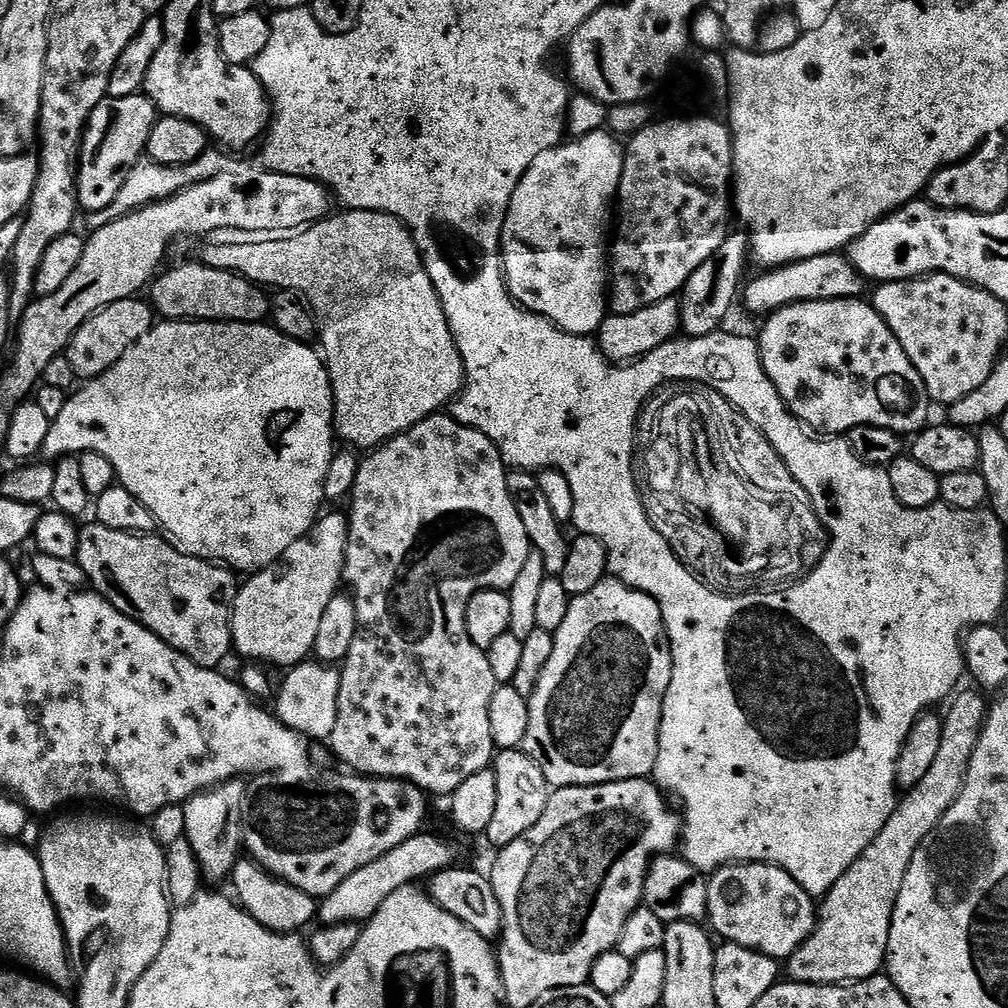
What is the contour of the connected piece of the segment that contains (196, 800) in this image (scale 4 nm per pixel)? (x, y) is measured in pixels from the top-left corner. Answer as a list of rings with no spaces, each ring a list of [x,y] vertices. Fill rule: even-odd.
[[[243,779],[228,780],[225,784],[217,784],[216,787],[199,792],[183,805],[186,814],[186,830],[184,839],[190,842],[194,854],[200,863],[200,875],[205,881],[224,880],[231,877],[236,861],[242,856],[242,841],[244,838],[244,806],[246,803],[246,792],[244,796]]]

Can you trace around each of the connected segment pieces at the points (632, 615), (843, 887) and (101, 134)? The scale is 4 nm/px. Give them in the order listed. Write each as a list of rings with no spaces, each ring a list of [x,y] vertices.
[[[606,578],[594,586],[594,590],[581,596],[571,597],[568,601],[566,619],[554,633],[554,650],[550,654],[550,662],[546,662],[546,670],[542,670],[542,678],[538,678],[538,686],[528,697],[528,713],[530,722],[526,722],[526,738],[522,745],[525,752],[542,770],[553,789],[585,788],[606,782],[622,782],[623,780],[643,780],[652,776],[656,759],[660,753],[660,723],[662,722],[662,706],[666,698],[666,690],[670,690],[672,681],[672,647],[666,634],[666,626],[662,618],[662,610],[653,596],[634,590],[615,578]]]
[[[979,691],[962,692],[947,705],[948,713],[943,713],[942,743],[938,745],[938,755],[934,757],[926,778],[899,797],[896,808],[874,842],[866,846],[850,870],[846,870],[846,874],[842,874],[842,878],[838,878],[838,882],[834,882],[831,890],[819,901],[816,928],[806,943],[786,961],[789,981],[798,984],[850,984],[881,975],[888,959],[894,906],[898,902],[898,894],[902,894],[902,882],[906,878],[906,870],[910,870],[914,850],[918,850],[926,834],[938,826],[946,810],[950,810],[958,798],[974,746],[978,746],[984,719],[988,716],[989,701],[984,701]]]
[[[137,94],[126,98],[106,98],[90,114],[88,127],[84,130],[84,144],[80,147],[80,169],[76,171],[76,193],[80,208],[85,213],[106,210],[114,198],[118,198],[118,190],[122,190],[122,182],[126,182],[126,174],[145,155],[150,138],[150,130],[154,130],[158,119],[158,109],[147,95]]]

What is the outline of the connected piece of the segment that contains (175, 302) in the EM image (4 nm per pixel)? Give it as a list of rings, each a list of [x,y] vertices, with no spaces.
[[[203,262],[197,264],[180,264],[177,268],[161,271],[150,285],[152,300],[150,304],[157,313],[161,312],[164,320],[210,320],[230,324],[259,324],[270,316],[270,296],[261,285],[252,283],[245,276],[237,276],[224,268],[209,268]]]

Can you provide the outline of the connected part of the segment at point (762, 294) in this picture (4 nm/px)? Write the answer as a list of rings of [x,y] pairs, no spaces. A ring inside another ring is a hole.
[[[840,252],[822,254],[818,258],[806,258],[802,262],[783,264],[781,268],[764,270],[747,281],[742,288],[742,304],[752,312],[771,314],[779,308],[802,302],[823,300],[854,300],[865,295],[866,281],[856,267]]]

